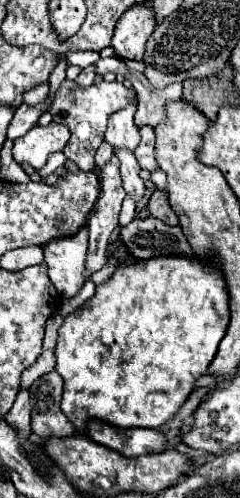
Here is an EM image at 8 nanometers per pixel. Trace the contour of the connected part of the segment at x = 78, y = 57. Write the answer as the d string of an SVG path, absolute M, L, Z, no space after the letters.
M70 50L70 52L66 52L68 64L76 64L80 68L92 66L98 58L100 58L100 54L94 52L94 50Z

